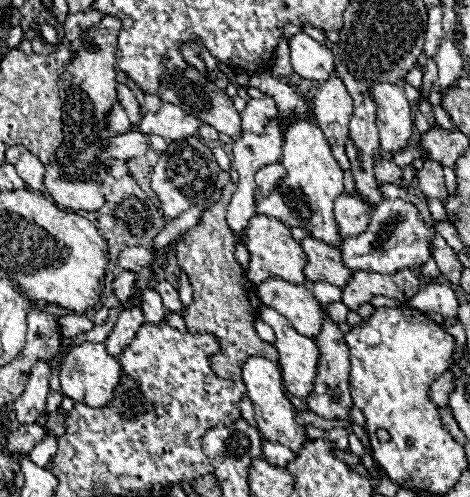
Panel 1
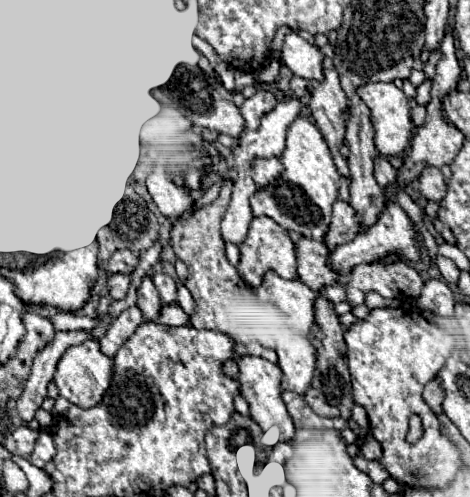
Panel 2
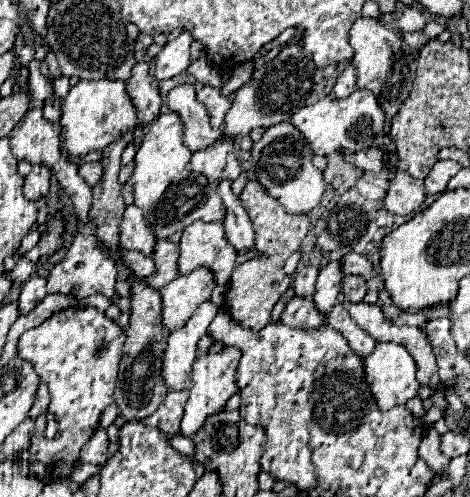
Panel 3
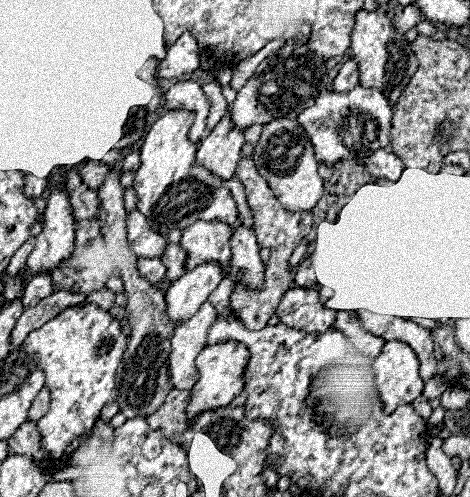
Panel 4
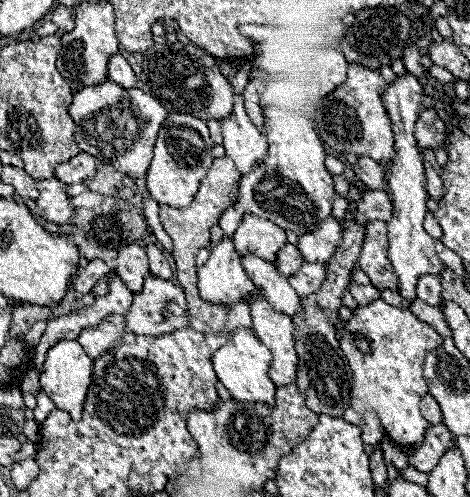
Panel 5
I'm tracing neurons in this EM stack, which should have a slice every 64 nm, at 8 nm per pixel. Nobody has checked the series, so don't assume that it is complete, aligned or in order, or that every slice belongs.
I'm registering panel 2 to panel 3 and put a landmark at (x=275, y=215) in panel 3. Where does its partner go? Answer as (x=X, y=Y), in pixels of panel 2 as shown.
(x=194, y=215)

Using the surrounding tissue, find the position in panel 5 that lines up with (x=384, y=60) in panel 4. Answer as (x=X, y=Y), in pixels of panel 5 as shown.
(x=85, y=60)

